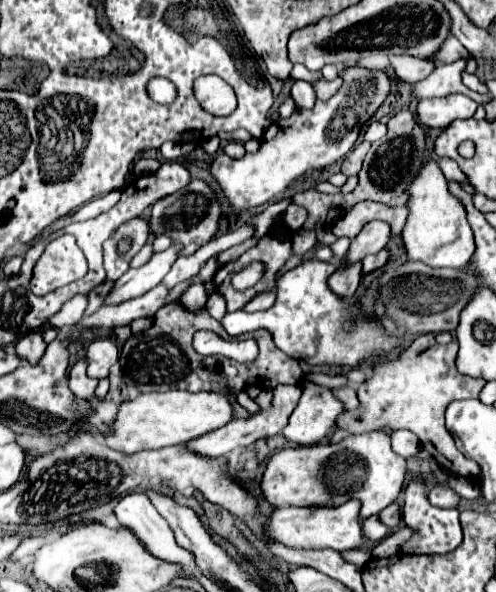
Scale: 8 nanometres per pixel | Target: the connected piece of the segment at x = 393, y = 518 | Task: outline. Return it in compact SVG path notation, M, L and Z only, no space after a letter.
M390 504L388 508L384 508L380 514L378 514L380 522L386 524L390 530L396 530L398 524L400 524L400 506L398 504Z

